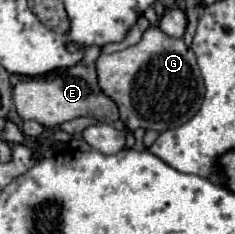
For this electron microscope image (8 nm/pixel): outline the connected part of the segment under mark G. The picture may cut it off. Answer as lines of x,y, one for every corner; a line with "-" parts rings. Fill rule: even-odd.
148,28
142,40
126,50
114,54
100,54
100,58
96,60
96,70
98,70
98,86
104,90
104,94
108,94
116,102
120,110
120,120
126,122
126,128
130,132
134,132
136,128
158,132
176,128
188,122
200,110
204,100
204,82
194,52
184,44
184,40
166,36
160,28

